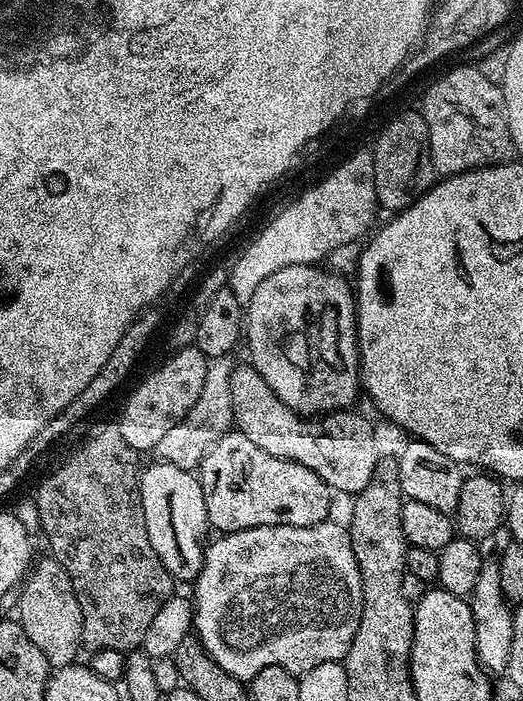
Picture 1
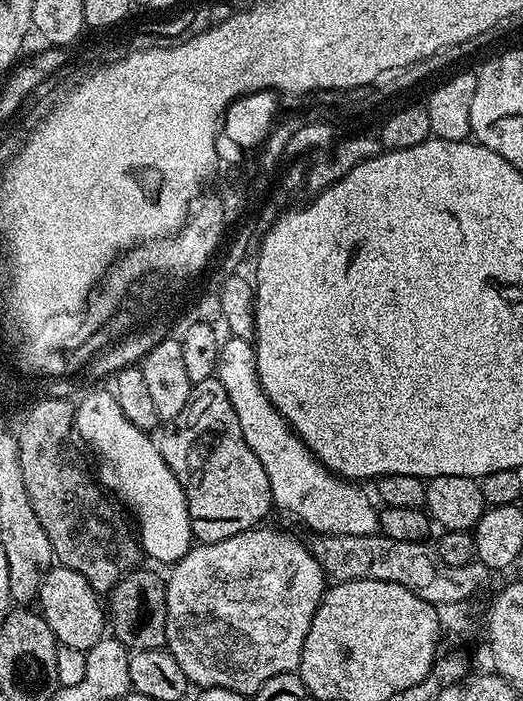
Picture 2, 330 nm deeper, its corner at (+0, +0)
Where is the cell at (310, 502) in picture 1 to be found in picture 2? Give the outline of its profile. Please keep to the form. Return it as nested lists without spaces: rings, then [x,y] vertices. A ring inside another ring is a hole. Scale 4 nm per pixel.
[[[219,378],[203,380],[192,385],[192,393],[176,416],[171,417],[168,433],[164,441],[159,441],[161,454],[168,463],[170,470],[177,476],[188,503],[189,518],[192,523],[192,535],[199,543],[213,544],[219,540],[230,538],[234,534],[244,532],[248,528],[255,528],[268,511],[274,508],[270,482],[266,478],[266,470],[262,462],[246,446],[240,436],[238,414],[234,414],[234,406],[226,394]]]

